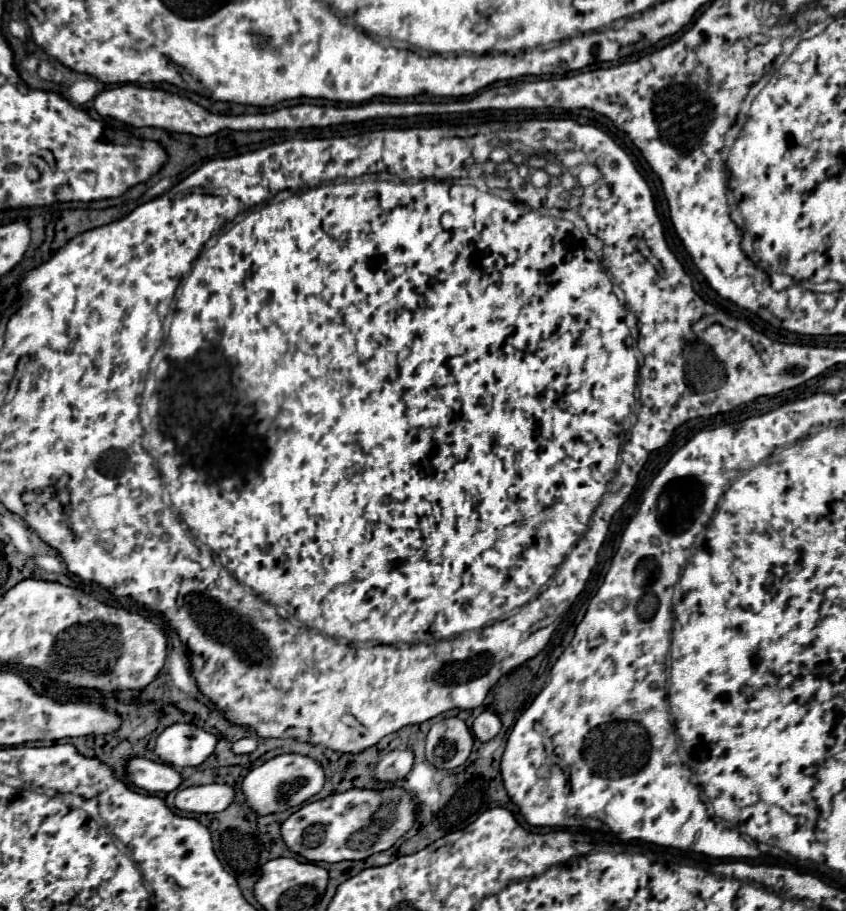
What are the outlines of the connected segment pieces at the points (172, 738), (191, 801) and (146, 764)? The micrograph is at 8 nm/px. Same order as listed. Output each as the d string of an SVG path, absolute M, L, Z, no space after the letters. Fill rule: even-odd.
M173 724L161 732L155 754L171 766L199 766L215 750L215 736L195 724Z
M207 784L183 788L175 794L175 808L185 812L223 812L233 802L233 788L227 784Z
M141 756L125 760L125 774L137 788L145 792L171 792L181 784L181 774L163 762L153 762Z

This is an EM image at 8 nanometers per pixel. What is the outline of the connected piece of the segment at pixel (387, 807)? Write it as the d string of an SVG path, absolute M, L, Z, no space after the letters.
M395 786L385 790L347 790L323 800L305 804L281 824L285 846L307 862L343 862L365 860L371 854L389 850L415 822L415 804L411 796Z

